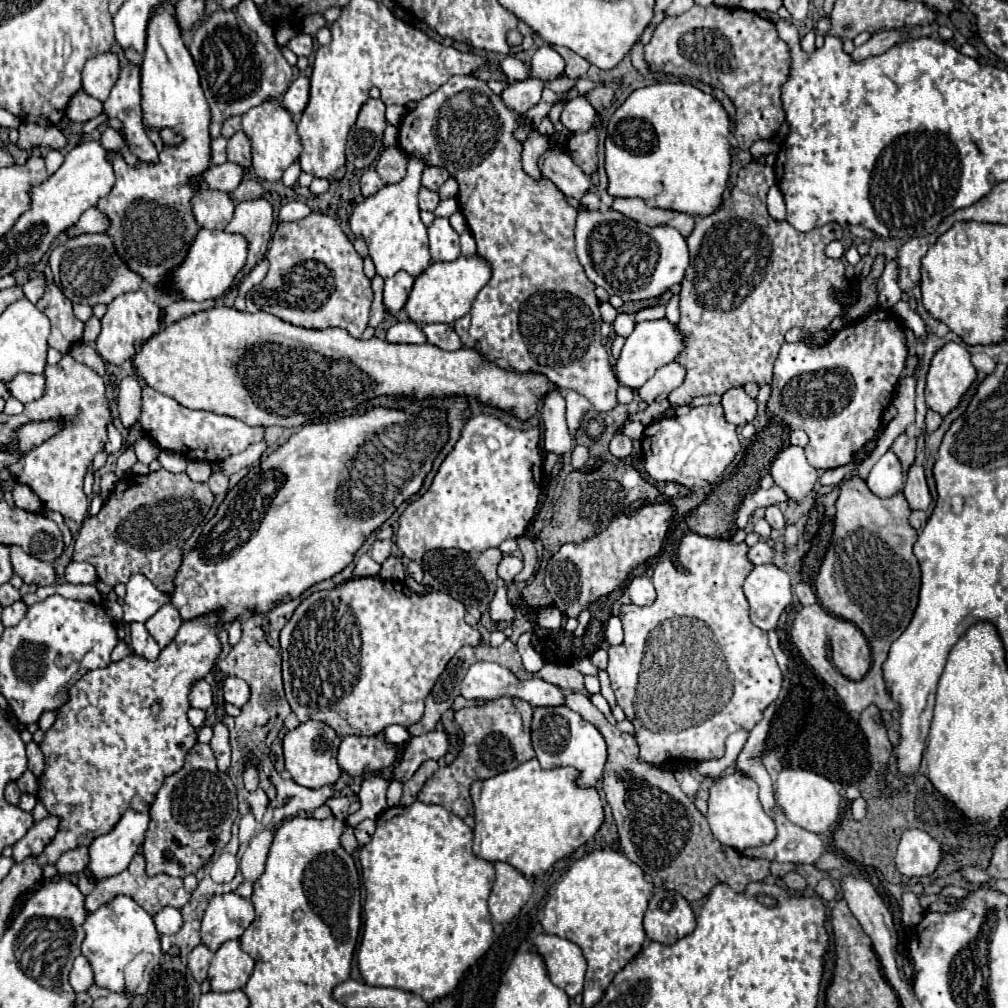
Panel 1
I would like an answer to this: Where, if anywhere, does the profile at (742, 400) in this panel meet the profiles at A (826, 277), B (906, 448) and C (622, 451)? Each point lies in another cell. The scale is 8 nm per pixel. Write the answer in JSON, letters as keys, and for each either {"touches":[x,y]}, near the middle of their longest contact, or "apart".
{"A":{"touches":[731,388]},"B":"apart","C":"apart"}

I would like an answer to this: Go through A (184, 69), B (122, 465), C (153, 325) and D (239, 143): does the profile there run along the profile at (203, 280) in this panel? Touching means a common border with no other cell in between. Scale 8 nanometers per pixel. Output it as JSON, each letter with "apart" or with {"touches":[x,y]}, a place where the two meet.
{"A":{"touches":[180,265]},"B":"apart","C":"apart","D":"apart"}

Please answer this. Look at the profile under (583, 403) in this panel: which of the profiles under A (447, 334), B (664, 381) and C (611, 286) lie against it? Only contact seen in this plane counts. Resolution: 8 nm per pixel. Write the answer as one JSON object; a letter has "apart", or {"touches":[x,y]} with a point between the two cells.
{"A":"apart","B":"apart","C":"apart"}

